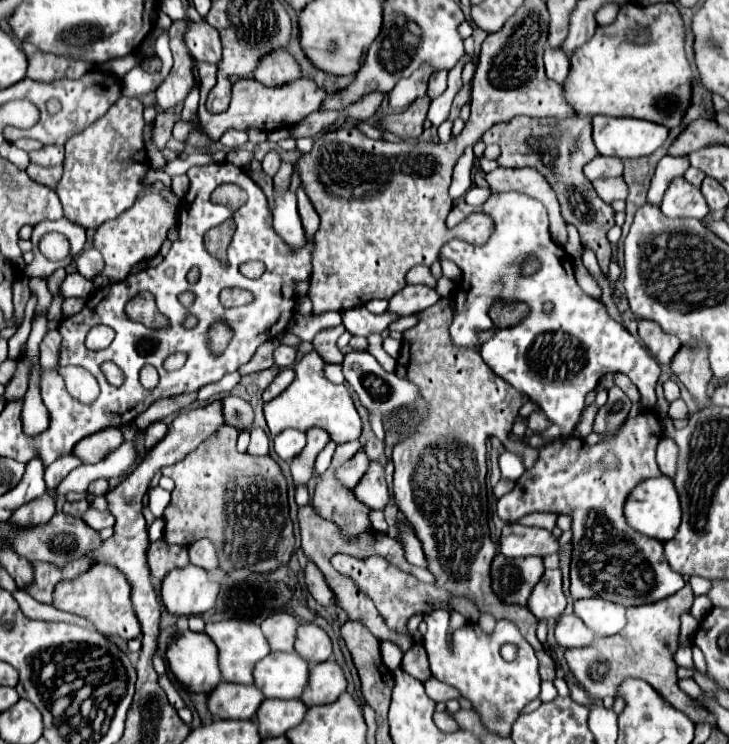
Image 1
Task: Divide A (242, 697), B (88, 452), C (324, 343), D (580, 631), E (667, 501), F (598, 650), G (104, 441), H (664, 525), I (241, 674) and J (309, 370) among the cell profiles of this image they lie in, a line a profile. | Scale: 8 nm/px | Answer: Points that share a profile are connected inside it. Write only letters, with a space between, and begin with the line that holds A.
A
B G
C
D
E H
F
I
J

